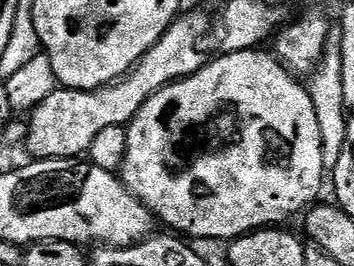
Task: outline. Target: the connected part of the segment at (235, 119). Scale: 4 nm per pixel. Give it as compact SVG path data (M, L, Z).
M257 47L225 53L217 56L211 63L203 65L194 75L183 77L180 81L162 87L134 115L134 119L127 125L128 138L124 144L124 160L120 162L118 176L125 187L133 193L150 212L157 222L169 225L169 230L183 235L185 238L205 237L208 241L231 242L237 237L252 232L261 227L276 227L287 217L295 213L303 214L309 207L317 204L320 188L326 185L326 170L322 163L322 134L318 127L317 116L314 113L314 104L303 84L299 85L297 78L289 73L271 52L263 53L263 48Z

